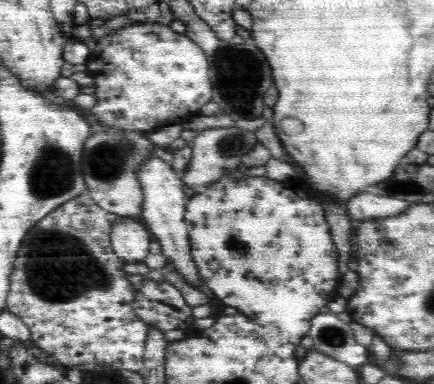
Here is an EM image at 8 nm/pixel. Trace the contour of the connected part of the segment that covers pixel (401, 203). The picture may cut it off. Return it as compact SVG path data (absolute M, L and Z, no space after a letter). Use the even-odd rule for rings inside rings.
M364 194L356 196L352 204L348 204L348 214L351 218L362 221L366 218L384 218L384 216L396 216L404 212L410 206L407 200L398 200L392 196L374 196ZM364 216L364 218L362 218Z

